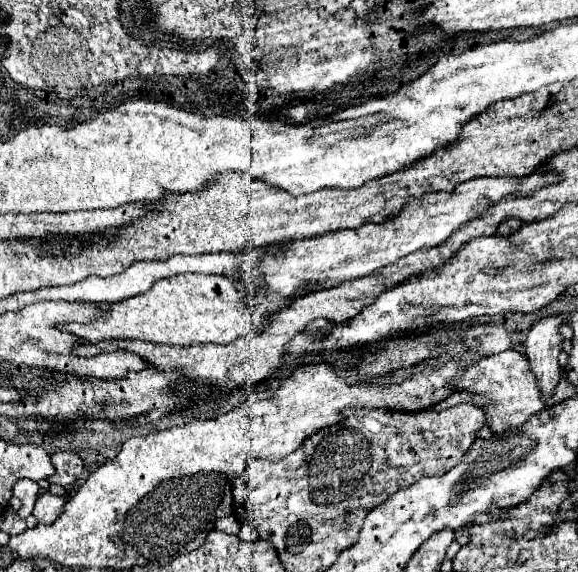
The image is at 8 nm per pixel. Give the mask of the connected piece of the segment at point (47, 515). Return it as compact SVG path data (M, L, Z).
M47 491L47 493L43 493L43 495L37 499L35 509L33 509L33 515L37 517L39 523L51 525L51 523L61 515L65 503L67 503L67 497L65 497L65 495L61 497L61 495L53 495L53 493Z

